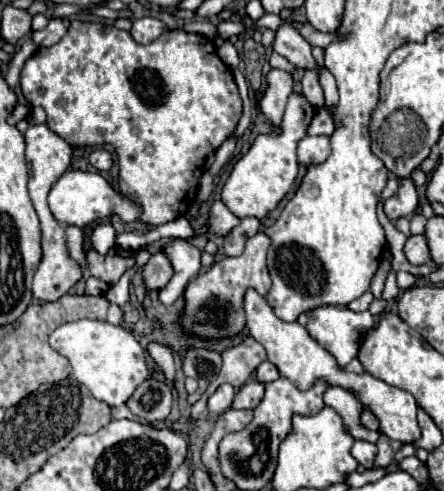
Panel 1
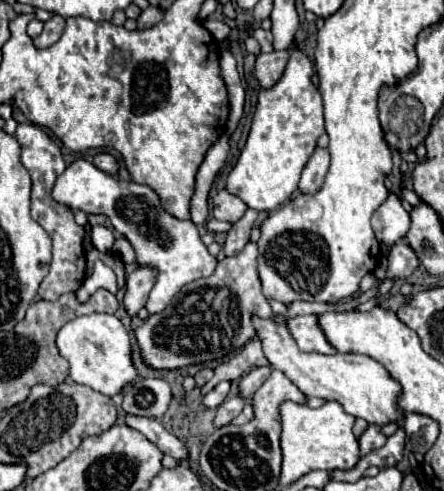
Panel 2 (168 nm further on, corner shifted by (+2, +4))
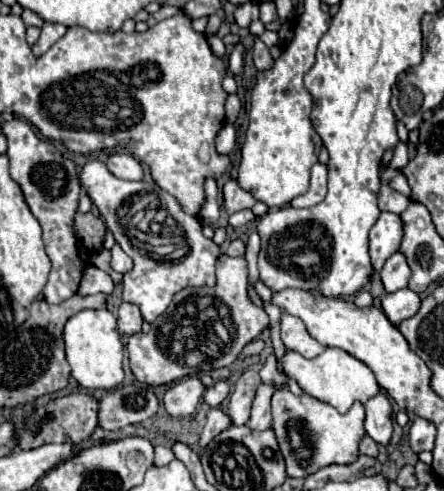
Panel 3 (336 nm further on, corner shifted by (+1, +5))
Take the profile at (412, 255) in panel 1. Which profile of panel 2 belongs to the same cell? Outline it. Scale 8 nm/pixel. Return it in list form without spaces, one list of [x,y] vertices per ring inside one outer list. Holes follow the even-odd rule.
[[[397,242],[391,252],[389,252],[389,272],[387,278],[395,278],[395,280],[405,280],[407,276],[411,276],[417,268],[419,268],[419,258],[415,254],[415,250],[407,244],[407,242]]]

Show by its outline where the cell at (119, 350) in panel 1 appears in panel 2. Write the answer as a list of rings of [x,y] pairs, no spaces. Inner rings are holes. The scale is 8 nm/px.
[[[87,314],[67,322],[57,334],[59,354],[69,362],[69,376],[83,386],[89,386],[105,396],[119,394],[137,376],[137,368],[131,358],[131,338],[117,316],[111,314]]]

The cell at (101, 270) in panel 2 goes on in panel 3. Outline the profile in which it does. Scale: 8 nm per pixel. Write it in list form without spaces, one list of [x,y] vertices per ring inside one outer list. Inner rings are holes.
[[[86,265],[82,279],[80,279],[80,287],[78,293],[80,295],[94,295],[94,293],[112,293],[114,283],[110,279],[110,275],[94,265]]]

